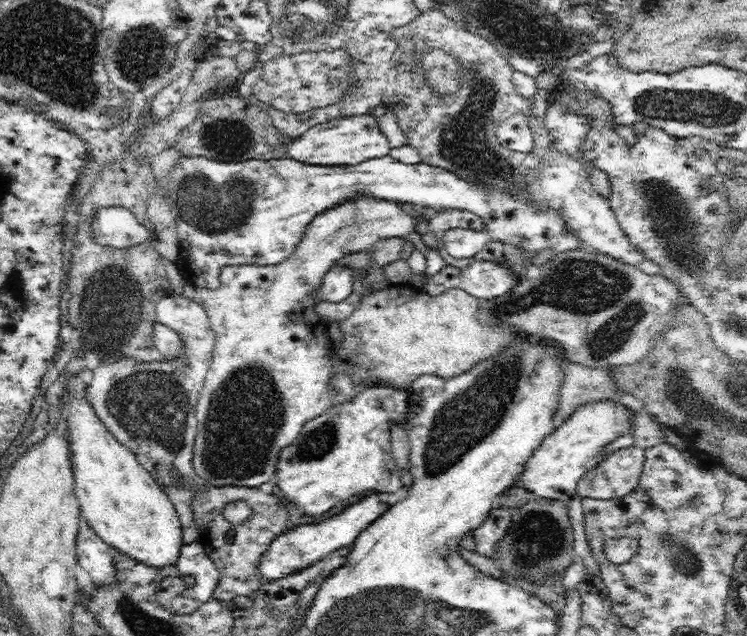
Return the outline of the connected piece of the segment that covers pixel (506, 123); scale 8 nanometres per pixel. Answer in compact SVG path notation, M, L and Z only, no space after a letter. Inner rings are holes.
M522 112L504 119L495 133L499 143L510 150L528 153L533 149L534 137L527 116Z

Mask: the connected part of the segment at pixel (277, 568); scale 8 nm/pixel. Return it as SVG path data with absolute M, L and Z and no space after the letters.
M400 491L397 492L374 492L361 498L355 504L347 507L340 514L327 518L316 524L301 524L289 527L288 531L280 533L268 547L268 550L260 557L258 574L265 585L267 581L278 580L283 576L300 572L311 564L324 558L327 554L350 548L358 538L360 532L368 528L379 516L395 506L400 500Z

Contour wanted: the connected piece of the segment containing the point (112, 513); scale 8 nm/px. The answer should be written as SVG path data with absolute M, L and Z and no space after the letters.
M77 375L66 383L63 404L68 415L64 421L69 430L71 465L81 516L107 545L132 559L156 568L175 564L183 545L183 526L175 506L136 460L136 455L120 444L100 421L84 397L87 384Z

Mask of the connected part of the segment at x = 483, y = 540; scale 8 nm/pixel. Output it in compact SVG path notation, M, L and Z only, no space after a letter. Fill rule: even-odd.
M494 506L488 518L471 535L475 540L475 551L484 556L492 556L496 552L498 542L504 538L510 526L511 514L508 509Z

